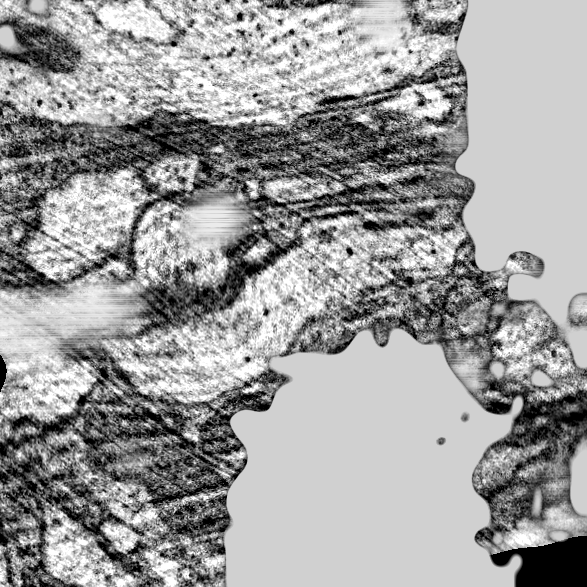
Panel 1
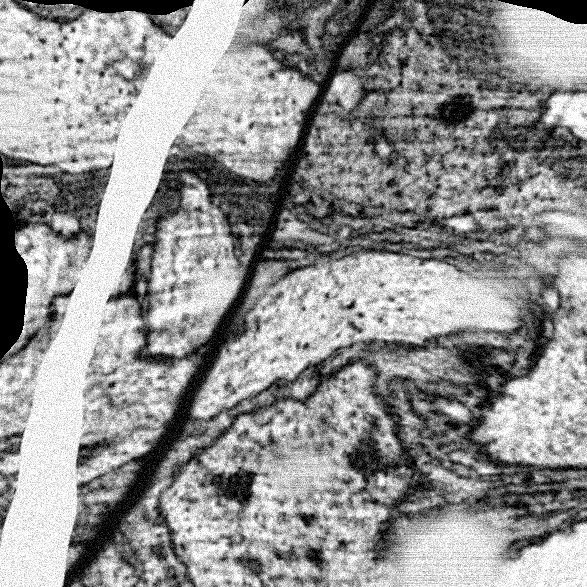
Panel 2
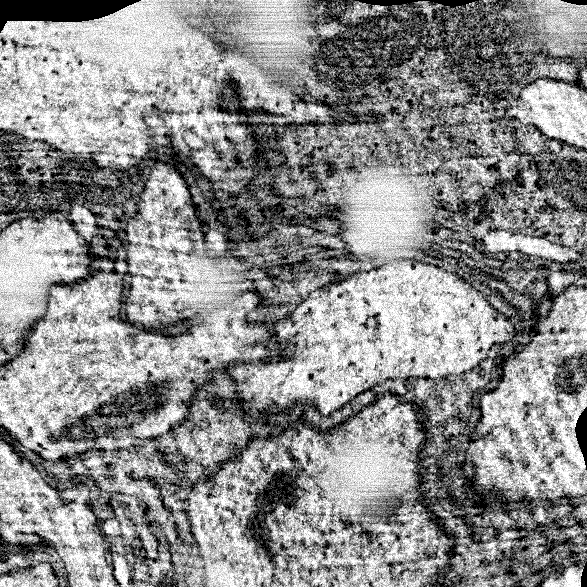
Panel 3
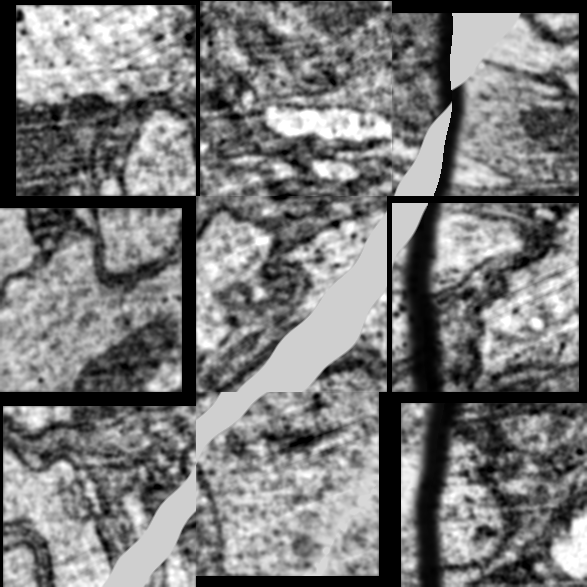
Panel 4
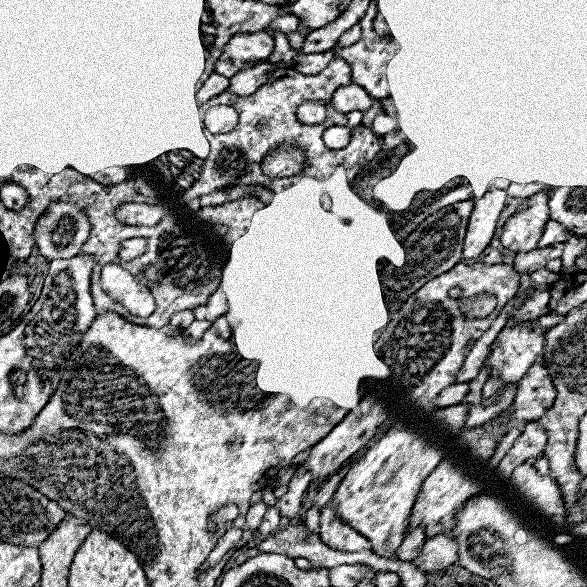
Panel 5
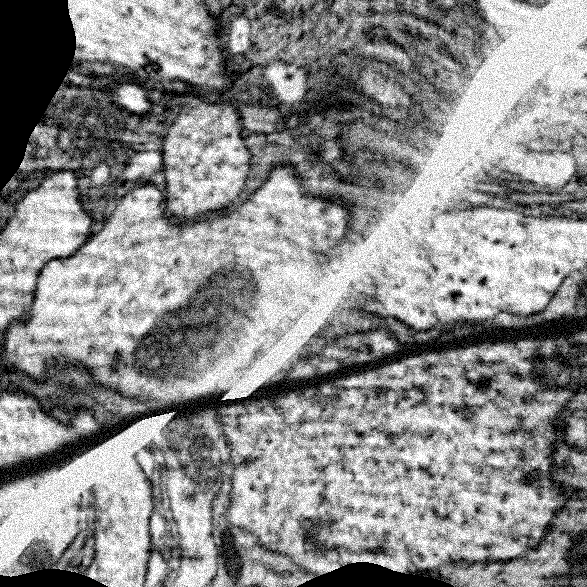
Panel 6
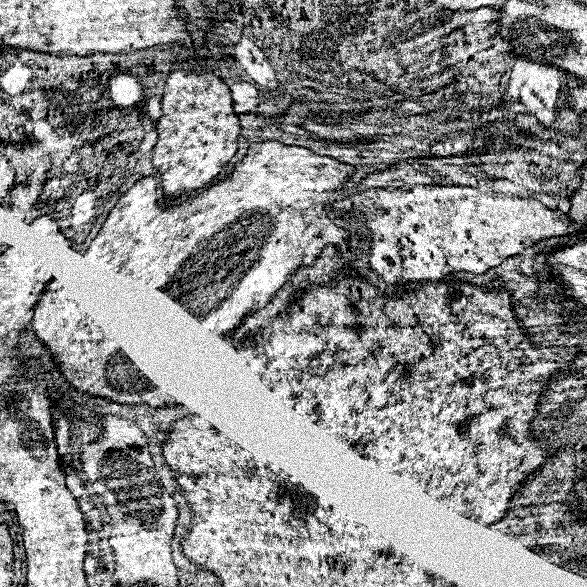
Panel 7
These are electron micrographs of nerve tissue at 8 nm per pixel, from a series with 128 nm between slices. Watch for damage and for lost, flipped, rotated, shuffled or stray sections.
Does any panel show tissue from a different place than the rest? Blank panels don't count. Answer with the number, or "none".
5

